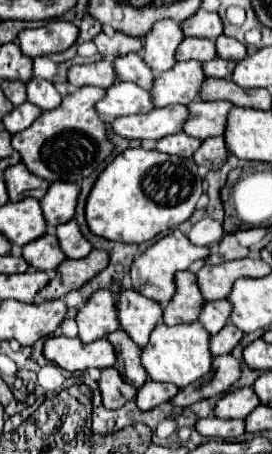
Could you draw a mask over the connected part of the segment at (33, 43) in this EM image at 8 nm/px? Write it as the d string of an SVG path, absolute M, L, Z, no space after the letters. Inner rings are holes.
M52 20L40 28L26 28L18 34L20 48L26 56L38 58L52 52L64 52L78 38L78 28L64 20Z

